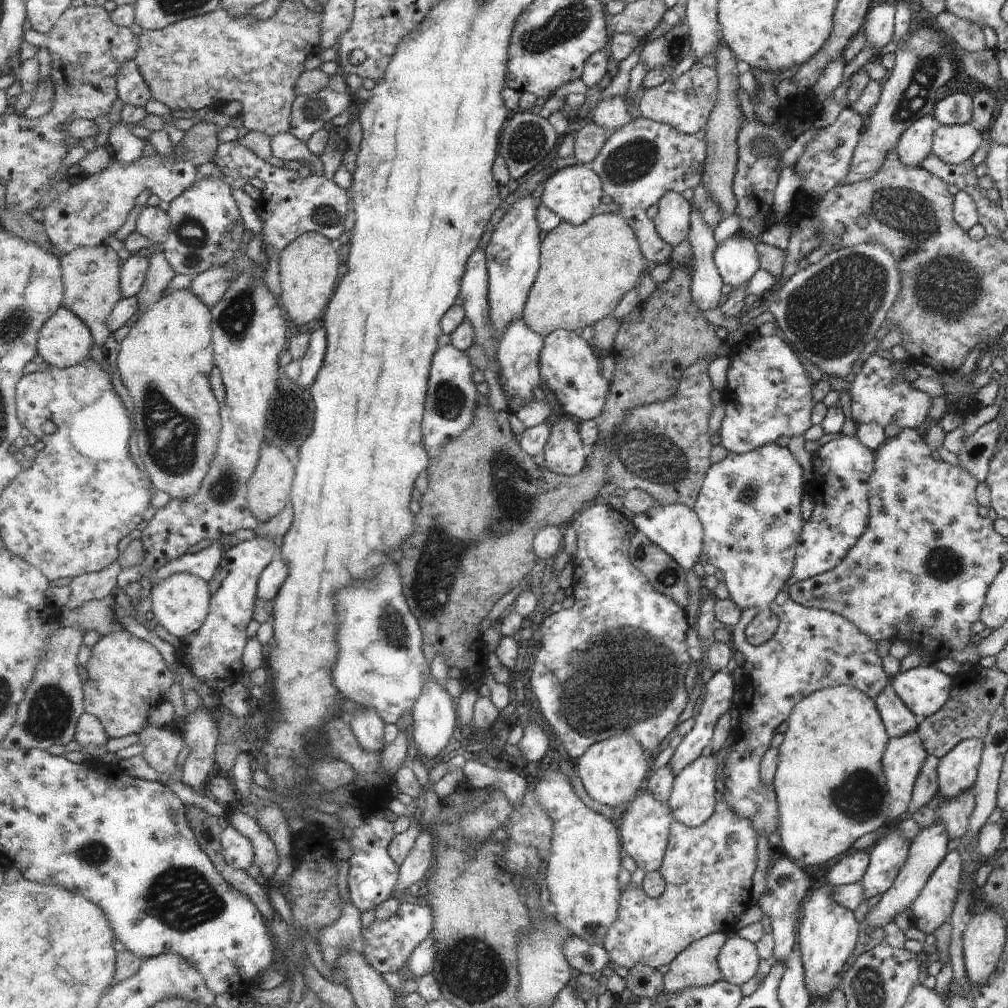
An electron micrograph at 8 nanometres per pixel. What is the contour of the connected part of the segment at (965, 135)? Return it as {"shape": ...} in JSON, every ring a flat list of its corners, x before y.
{"shape":[[971,124,960,126,940,125,934,131,934,136,932,136,932,154,935,154,936,158,940,158,946,164,959,165,961,162,970,159,980,148,980,144,982,144,985,137,987,137,987,134,979,132]]}

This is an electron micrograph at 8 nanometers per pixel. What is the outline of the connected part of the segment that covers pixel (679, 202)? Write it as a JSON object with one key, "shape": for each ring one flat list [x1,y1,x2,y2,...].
{"shape":[[678,191,668,192,659,202,659,213,654,219,660,236,675,248,691,237,692,201]]}

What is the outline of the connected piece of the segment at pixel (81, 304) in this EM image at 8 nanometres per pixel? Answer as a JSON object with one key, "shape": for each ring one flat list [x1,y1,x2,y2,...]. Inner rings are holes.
{"shape":[[95,246,94,248,78,248,65,253,63,259,64,282,66,284,66,300,64,307,76,312,92,329,94,340,104,346,112,336,108,320,117,304,124,299,122,294,122,265,124,261,112,246]]}

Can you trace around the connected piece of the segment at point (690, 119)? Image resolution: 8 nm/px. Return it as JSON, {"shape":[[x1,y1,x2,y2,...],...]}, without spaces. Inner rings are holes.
{"shape":[[695,62,684,75,665,82,662,86,643,91,639,96,639,106,644,117,675,126,678,130,693,135,707,126,708,116,711,116,710,112,715,108,718,98,716,84,716,70]]}

